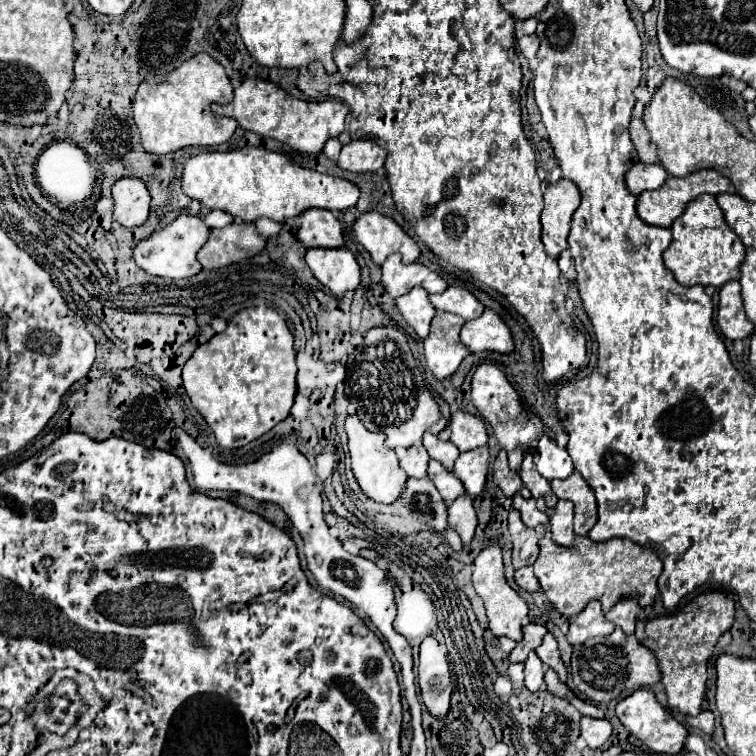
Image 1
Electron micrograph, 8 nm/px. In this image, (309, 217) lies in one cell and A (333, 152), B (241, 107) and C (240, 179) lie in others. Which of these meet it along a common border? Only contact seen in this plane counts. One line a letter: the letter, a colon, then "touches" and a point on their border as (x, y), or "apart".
A: apart
B: apart
C: touches (314, 207)

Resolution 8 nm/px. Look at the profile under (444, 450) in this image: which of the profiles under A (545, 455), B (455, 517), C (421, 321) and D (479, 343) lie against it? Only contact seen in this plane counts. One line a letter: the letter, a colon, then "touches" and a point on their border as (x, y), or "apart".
A: apart
B: apart
C: apart
D: apart

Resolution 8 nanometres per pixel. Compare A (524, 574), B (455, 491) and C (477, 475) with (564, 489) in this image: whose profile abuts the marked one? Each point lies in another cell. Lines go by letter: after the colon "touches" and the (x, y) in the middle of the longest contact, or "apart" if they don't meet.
A: apart
B: apart
C: apart

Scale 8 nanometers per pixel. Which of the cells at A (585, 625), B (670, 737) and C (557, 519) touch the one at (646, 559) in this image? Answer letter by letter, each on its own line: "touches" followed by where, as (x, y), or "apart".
A: touches (587, 604)
B: apart
C: touches (557, 542)

